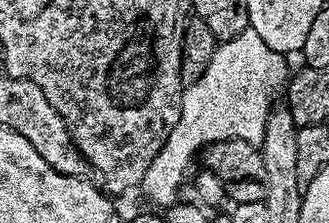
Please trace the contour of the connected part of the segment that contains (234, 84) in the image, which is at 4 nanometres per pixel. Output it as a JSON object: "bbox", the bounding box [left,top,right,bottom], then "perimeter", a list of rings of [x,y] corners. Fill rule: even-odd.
{"bbox":[142,27,289,206],"perimeter":[[[250,27],[234,38],[217,43],[214,58],[210,58],[202,78],[185,87],[180,98],[178,126],[170,130],[170,138],[166,138],[162,150],[150,162],[142,191],[150,199],[171,206],[177,203],[176,191],[184,180],[184,171],[205,146],[219,140],[245,140],[257,146],[263,143],[268,115],[274,107],[272,91],[280,83],[281,87],[289,75],[284,60],[281,53],[270,50]]]}

